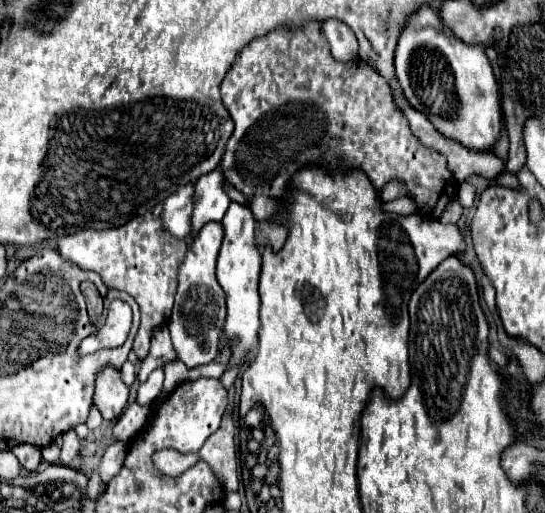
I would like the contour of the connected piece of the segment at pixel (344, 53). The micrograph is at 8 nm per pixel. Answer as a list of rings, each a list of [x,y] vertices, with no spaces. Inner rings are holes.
[[[329,19],[321,25],[321,33],[329,41],[331,55],[337,61],[357,59],[357,37],[345,23],[341,23],[337,19]]]

